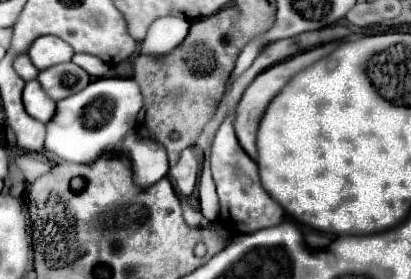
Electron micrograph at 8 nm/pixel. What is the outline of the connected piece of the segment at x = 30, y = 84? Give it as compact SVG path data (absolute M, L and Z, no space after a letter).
M27 81L23 89L23 105L31 117L35 117L41 123L47 123L53 113L57 103L41 89L39 81Z

